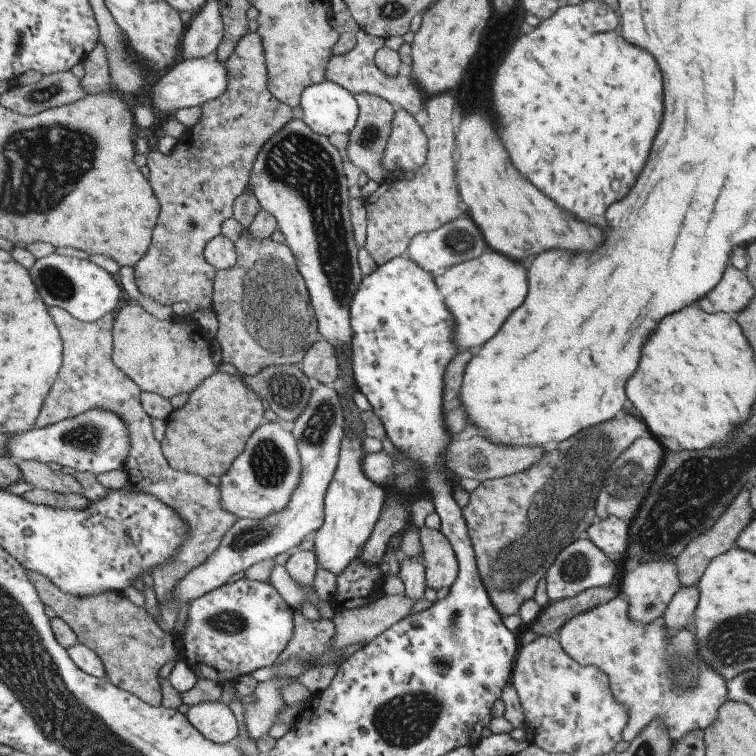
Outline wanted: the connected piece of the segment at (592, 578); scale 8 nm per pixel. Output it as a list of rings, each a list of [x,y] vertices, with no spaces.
[[[581,538],[558,553],[557,560],[547,574],[548,595],[553,603],[577,597],[583,591],[595,587],[606,587],[617,580],[617,564],[590,538]]]

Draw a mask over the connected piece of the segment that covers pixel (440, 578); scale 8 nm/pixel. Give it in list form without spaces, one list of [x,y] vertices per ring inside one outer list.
[[[426,524],[420,531],[423,560],[429,587],[436,590],[451,588],[457,580],[460,566],[451,541],[441,529],[429,528]]]

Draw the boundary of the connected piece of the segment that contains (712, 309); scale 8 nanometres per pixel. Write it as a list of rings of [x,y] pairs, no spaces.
[[[731,268],[722,274],[721,280],[714,289],[697,302],[703,311],[713,313],[741,312],[754,295],[754,288],[749,284],[743,272]]]

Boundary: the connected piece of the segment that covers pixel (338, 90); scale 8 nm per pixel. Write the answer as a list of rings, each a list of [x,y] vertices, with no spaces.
[[[326,79],[311,85],[300,102],[303,120],[323,136],[349,134],[358,124],[358,97],[339,83]]]

